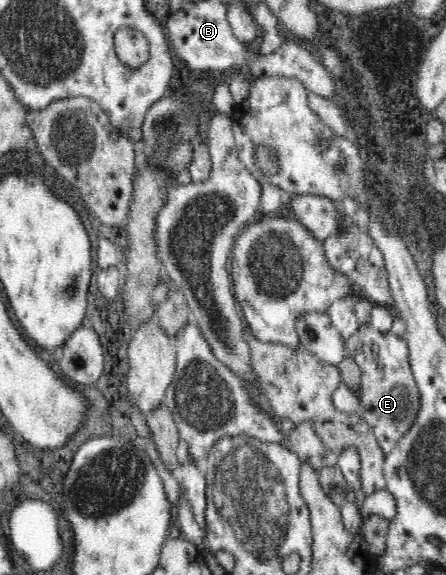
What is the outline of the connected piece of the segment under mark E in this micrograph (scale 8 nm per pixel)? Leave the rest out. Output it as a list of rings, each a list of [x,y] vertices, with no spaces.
[[[360,322],[356,333],[346,342],[346,348],[349,350],[349,358],[355,360],[362,374],[360,414],[370,425],[383,453],[387,455],[410,430],[422,405],[422,397],[411,368],[410,349],[405,337],[391,331],[383,333],[371,324]]]

